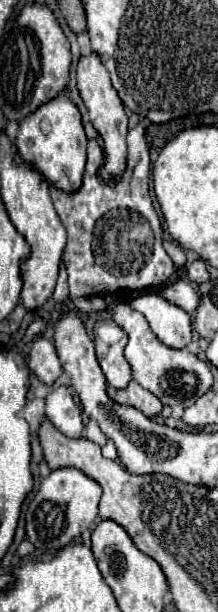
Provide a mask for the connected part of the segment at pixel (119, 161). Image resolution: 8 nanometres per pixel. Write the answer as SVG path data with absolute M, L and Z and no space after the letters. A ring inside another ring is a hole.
M89 53L89 55L83 55L79 59L79 65L77 65L77 89L81 93L81 99L83 99L85 107L89 109L89 117L91 117L93 127L103 137L103 151L105 151L107 159L105 159L105 165L101 169L101 177L103 179L119 177L123 173L125 155L127 155L127 145L125 145L127 115L125 115L125 107L123 107L117 91L111 85L109 71L105 69L105 65L101 63L97 53Z

